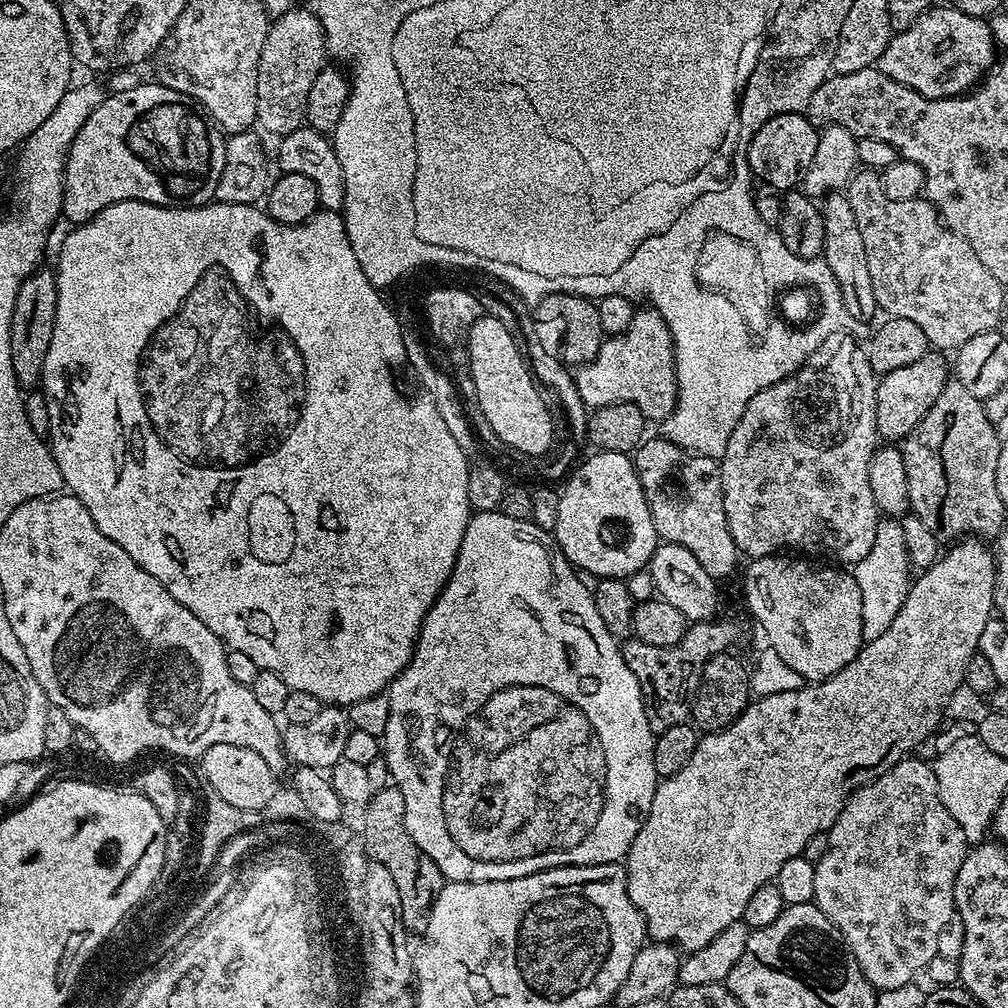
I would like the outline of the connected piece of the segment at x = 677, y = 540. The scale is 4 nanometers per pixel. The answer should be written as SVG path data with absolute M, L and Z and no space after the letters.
M663 438L645 439L634 453L634 463L638 482L654 518L657 537L665 544L686 546L706 569L706 574L724 582L736 568L738 553L726 522L719 463L711 456L688 452Z

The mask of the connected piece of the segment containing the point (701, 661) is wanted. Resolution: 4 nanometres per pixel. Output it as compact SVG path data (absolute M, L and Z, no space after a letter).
M701 620L693 623L686 630L686 634L674 646L646 646L646 642L635 638L628 638L620 644L620 653L630 666L630 674L638 678L638 686L642 690L644 709L646 710L646 722L650 722L650 730L653 734L659 734L662 730L670 730L670 726L678 726L685 723L692 714L692 700L696 697L696 691L702 678L702 670L711 656L719 656L727 653L728 648L740 636L740 628L732 620Z

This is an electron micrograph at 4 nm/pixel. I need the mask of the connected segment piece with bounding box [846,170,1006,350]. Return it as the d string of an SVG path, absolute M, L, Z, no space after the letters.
M871 170L857 171L856 175L848 181L846 185L846 195L850 202L850 207L854 210L855 221L858 222L859 233L862 234L863 245L866 248L866 259L869 262L870 279L873 282L874 298L876 299L877 309L885 317L906 318L906 322L914 322L922 330L922 334L926 334L929 345L936 350L945 350L944 348L952 348L951 350L959 350L966 342L970 342L970 338L974 338L974 334L982 334L983 332L991 332L997 327L996 324L1000 320L1000 311L1004 308L1004 292L1005 285L998 282L998 278L994 278L994 274L990 274L990 270L986 270L986 266L982 266L982 262L972 252L971 248L964 243L960 237L955 236L947 226L944 225L940 218L936 207L926 198L917 198L907 200L906 202L894 202L890 198L886 198L886 190L884 189L884 181L881 173Z

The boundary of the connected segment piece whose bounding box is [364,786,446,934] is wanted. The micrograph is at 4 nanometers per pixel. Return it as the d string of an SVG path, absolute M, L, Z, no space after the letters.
M395 786L389 788L377 787L373 791L366 810L366 832L364 846L369 861L386 866L394 878L394 886L398 889L400 903L400 917L405 928L412 934L423 934L430 922L430 914L438 894L445 886L444 875L438 866L410 838L406 830L404 815L406 814L406 798L402 798L402 790Z

